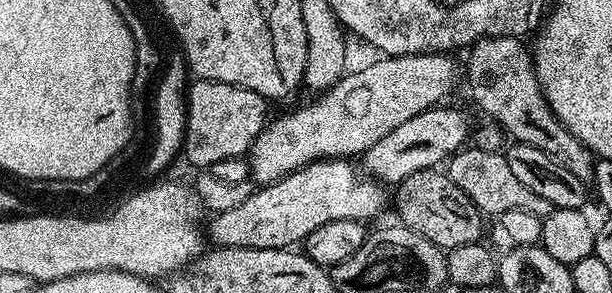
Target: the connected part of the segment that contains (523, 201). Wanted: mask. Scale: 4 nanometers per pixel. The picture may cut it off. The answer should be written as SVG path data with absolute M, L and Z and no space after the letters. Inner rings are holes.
M462 148L461 152L454 153L447 162L449 178L467 195L471 203L481 210L482 214L500 215L503 211L531 211L531 215L539 215L545 218L553 212L554 207L547 203L535 191L529 190L523 183L519 183L518 177L511 172L511 163L504 152L492 153L489 149Z

